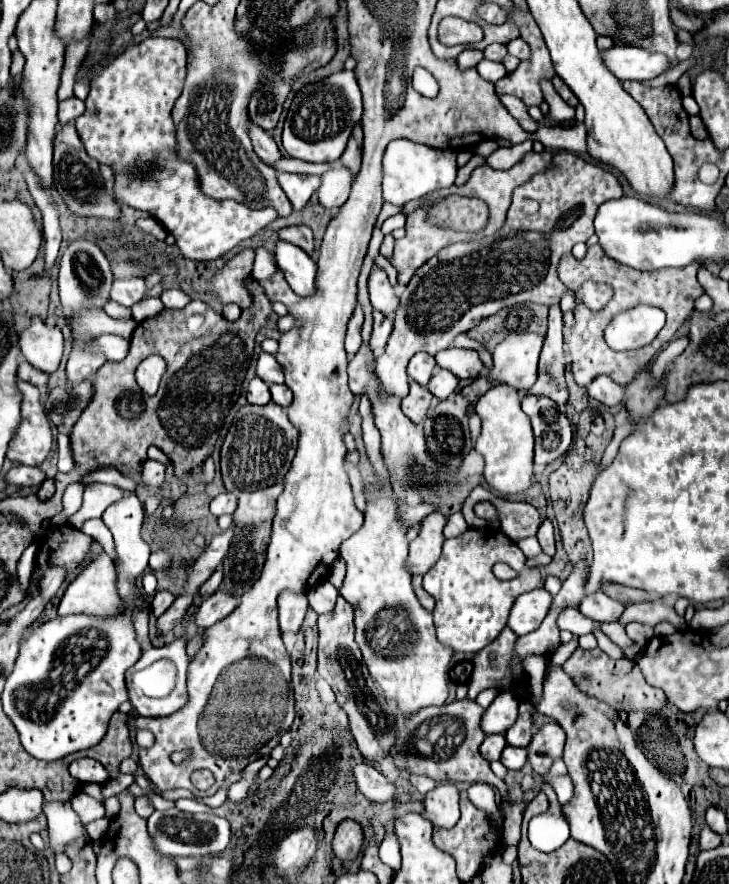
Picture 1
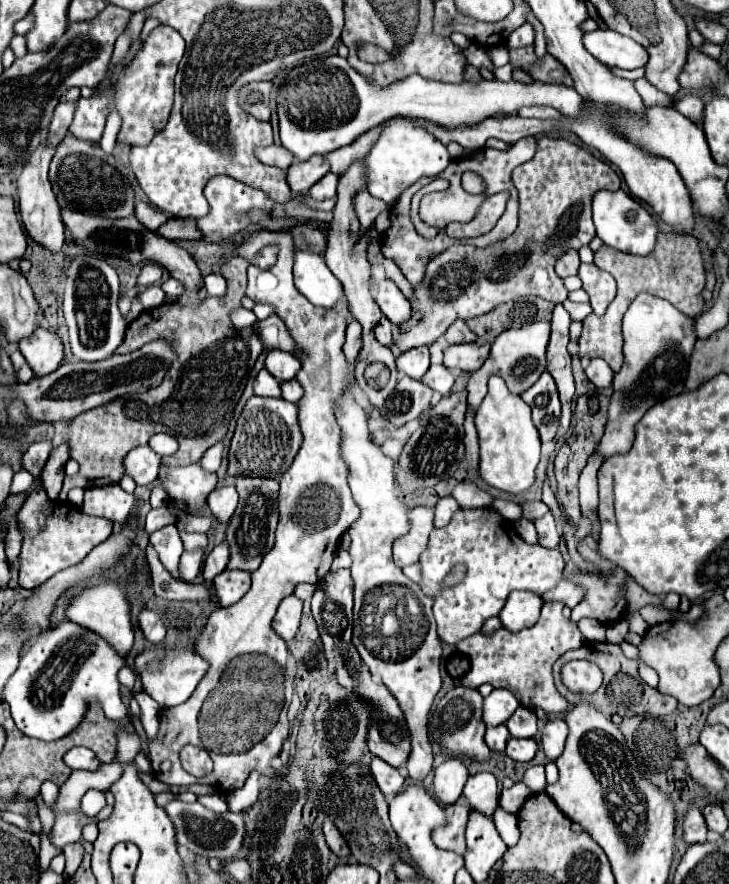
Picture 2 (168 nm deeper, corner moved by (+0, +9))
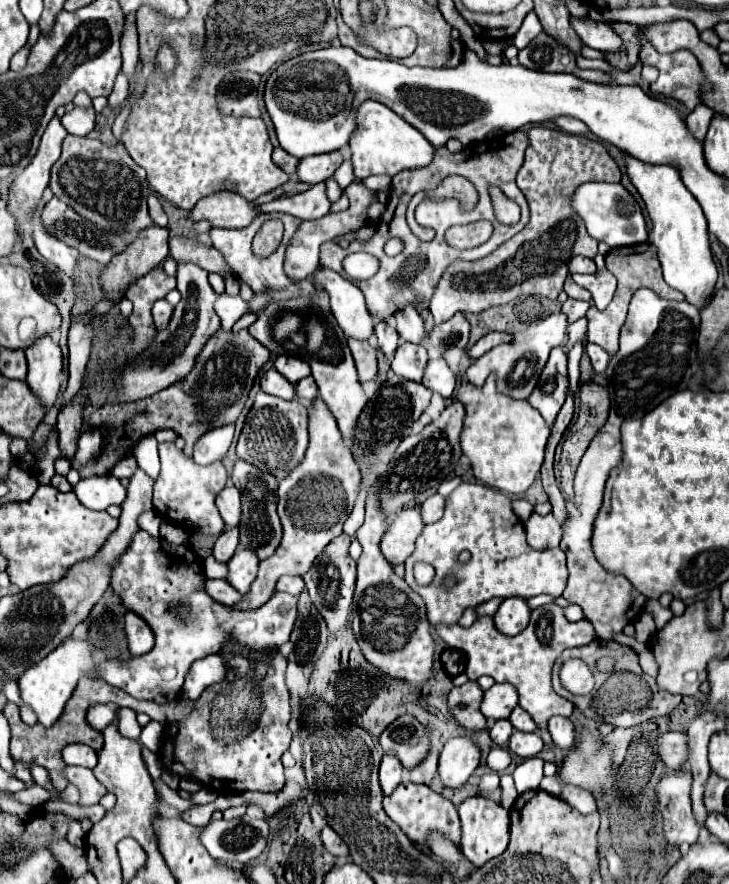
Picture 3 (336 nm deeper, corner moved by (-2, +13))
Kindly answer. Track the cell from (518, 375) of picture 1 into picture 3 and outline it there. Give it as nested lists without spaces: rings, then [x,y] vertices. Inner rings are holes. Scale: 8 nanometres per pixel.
[[[562,313],[550,315],[542,321],[536,321],[536,323],[528,325],[528,329],[514,333],[514,339],[510,343],[498,345],[494,349],[490,349],[486,355],[482,355],[482,359],[476,359],[466,371],[468,381],[476,387],[482,387],[486,377],[492,371],[496,371],[498,373],[498,389],[502,393],[506,393],[514,399],[528,399],[528,395],[532,393],[532,389],[538,383],[538,377],[540,377],[540,373],[542,373],[542,369],[548,361],[550,351],[564,343],[566,327],[568,327],[568,321],[566,321],[566,317],[562,317]]]

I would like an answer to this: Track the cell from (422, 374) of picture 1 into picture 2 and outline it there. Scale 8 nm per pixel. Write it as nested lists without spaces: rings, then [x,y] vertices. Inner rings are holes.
[[[414,347],[396,357],[396,367],[400,375],[408,375],[412,379],[422,379],[430,367],[428,347]]]

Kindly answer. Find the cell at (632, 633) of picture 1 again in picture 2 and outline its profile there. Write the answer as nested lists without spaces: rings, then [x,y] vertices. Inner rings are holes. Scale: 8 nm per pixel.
[[[620,619],[620,621],[616,621],[616,625],[610,625],[606,629],[606,639],[610,643],[622,643],[626,633],[628,633],[628,623],[624,619]]]

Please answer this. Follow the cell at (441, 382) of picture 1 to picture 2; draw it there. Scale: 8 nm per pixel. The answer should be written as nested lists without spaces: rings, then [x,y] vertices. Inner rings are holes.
[[[430,365],[430,369],[422,377],[422,383],[438,391],[440,395],[448,395],[454,385],[454,375],[444,365]]]

